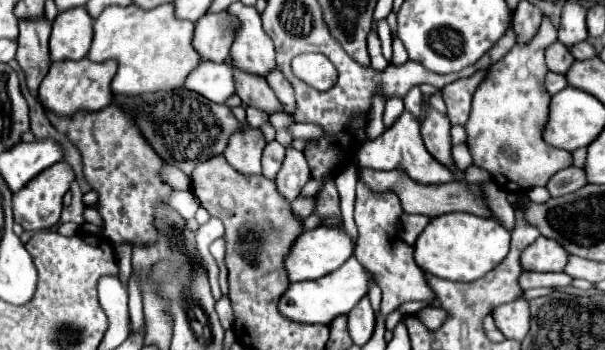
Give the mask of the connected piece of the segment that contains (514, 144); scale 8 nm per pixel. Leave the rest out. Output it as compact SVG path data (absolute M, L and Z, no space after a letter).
M544 17L536 37L526 47L514 45L504 59L494 63L472 97L472 111L466 123L470 153L474 163L490 171L494 183L508 193L526 193L536 185L546 185L556 171L572 165L570 151L550 147L542 141L542 127L550 103L544 87L544 75L548 71L544 49L556 41L556 33L556 27Z

